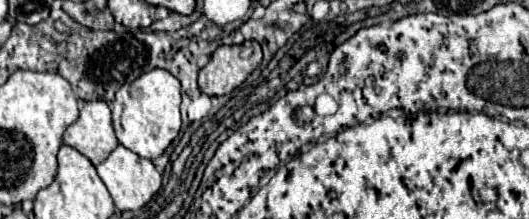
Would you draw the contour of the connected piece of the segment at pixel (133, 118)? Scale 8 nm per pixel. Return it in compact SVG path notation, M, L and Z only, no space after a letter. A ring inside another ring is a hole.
M160 68L142 74L130 84L124 84L112 102L112 120L118 142L142 158L158 158L180 132L180 100L180 80Z

